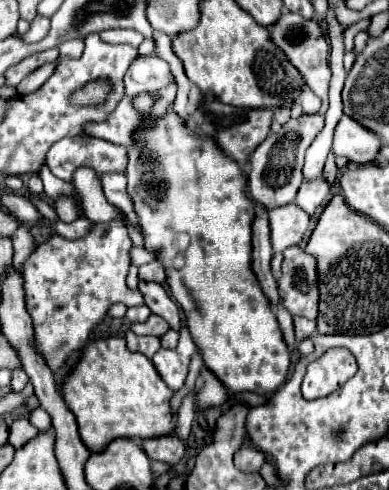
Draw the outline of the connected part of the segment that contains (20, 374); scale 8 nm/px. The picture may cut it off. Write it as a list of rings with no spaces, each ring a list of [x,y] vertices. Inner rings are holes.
[[[13,369],[13,371],[11,371],[11,389],[13,389],[15,393],[21,391],[27,383],[29,383],[29,377],[27,377],[27,373],[25,373],[23,369]]]

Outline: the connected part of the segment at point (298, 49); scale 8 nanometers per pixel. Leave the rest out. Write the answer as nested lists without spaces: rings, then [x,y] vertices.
[[[285,11],[271,27],[271,41],[275,47],[279,47],[287,59],[293,63],[293,67],[303,75],[305,83],[323,99],[321,115],[327,111],[327,89],[329,89],[329,79],[331,79],[331,69],[329,69],[329,45],[325,39],[325,33],[317,21],[305,21],[297,13]]]

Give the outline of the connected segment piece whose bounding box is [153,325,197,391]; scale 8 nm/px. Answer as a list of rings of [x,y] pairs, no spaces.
[[[187,325],[181,327],[179,331],[179,345],[177,349],[159,349],[153,355],[153,365],[157,369],[157,373],[161,375],[161,379],[173,389],[181,389],[187,377],[187,367],[189,367],[189,359],[191,355],[197,351],[195,341],[191,341],[191,333],[187,329]]]

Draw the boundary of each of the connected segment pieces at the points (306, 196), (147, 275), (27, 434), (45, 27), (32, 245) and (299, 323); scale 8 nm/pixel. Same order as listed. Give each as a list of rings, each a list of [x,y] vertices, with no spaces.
[[[321,173],[319,177],[315,177],[313,181],[311,179],[305,179],[299,187],[299,193],[295,197],[295,203],[307,211],[309,215],[313,215],[317,211],[317,207],[325,201],[325,197],[329,195],[329,181],[325,177],[325,173]]]
[[[153,261],[153,263],[147,263],[147,265],[141,265],[139,267],[139,279],[143,281],[157,281],[157,283],[165,283],[165,269],[159,261]]]
[[[25,417],[13,421],[13,425],[9,427],[9,443],[11,443],[15,449],[23,447],[27,441],[31,441],[31,439],[37,437],[37,435],[39,435],[37,427],[33,427],[33,425],[29,423],[29,419],[25,419]]]
[[[37,15],[37,17],[31,21],[31,27],[29,27],[29,31],[23,35],[23,39],[29,41],[29,43],[41,41],[41,39],[47,35],[47,31],[49,31],[49,23],[51,23],[49,17]]]
[[[19,225],[19,229],[15,231],[15,235],[11,237],[13,239],[13,249],[15,249],[15,257],[13,257],[13,267],[23,273],[23,263],[27,261],[27,257],[37,249],[37,241],[35,237],[31,235],[29,227],[25,225]]]
[[[293,317],[293,323],[295,323],[295,339],[297,341],[303,341],[315,333],[315,321],[309,321],[303,317]]]

